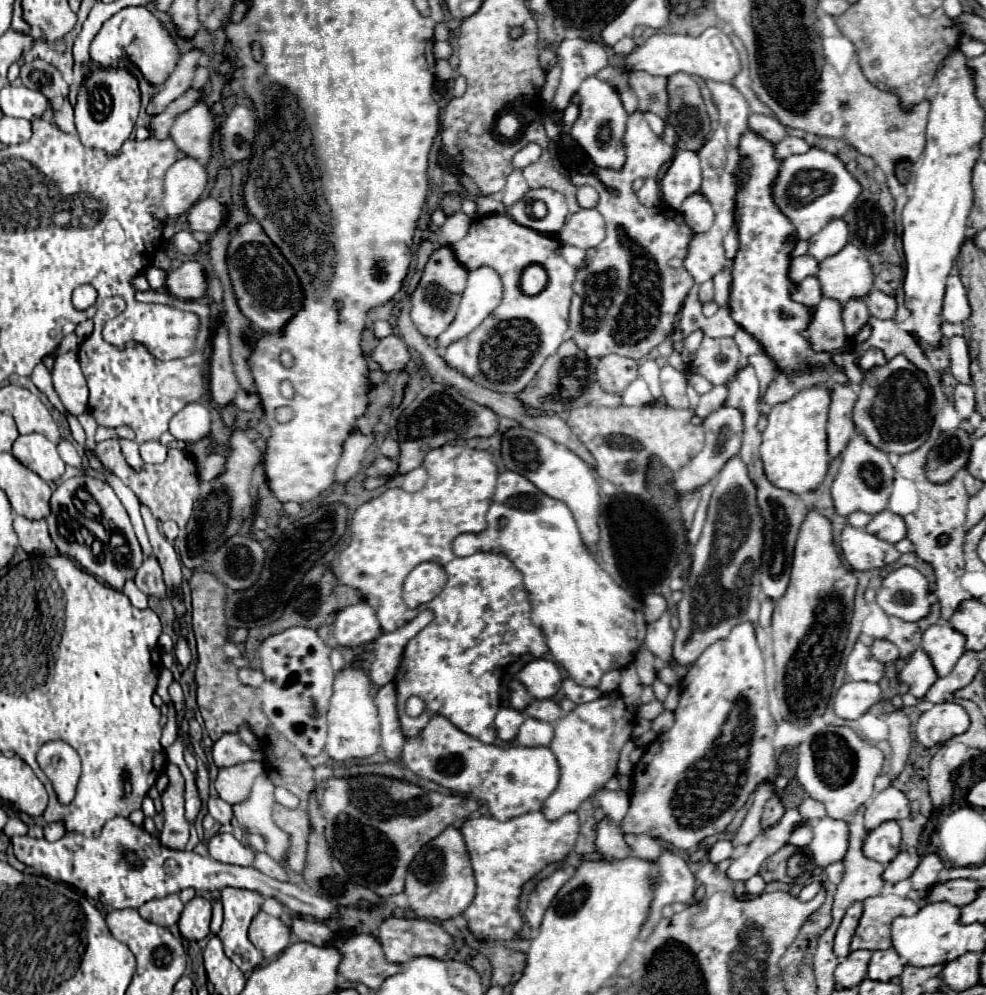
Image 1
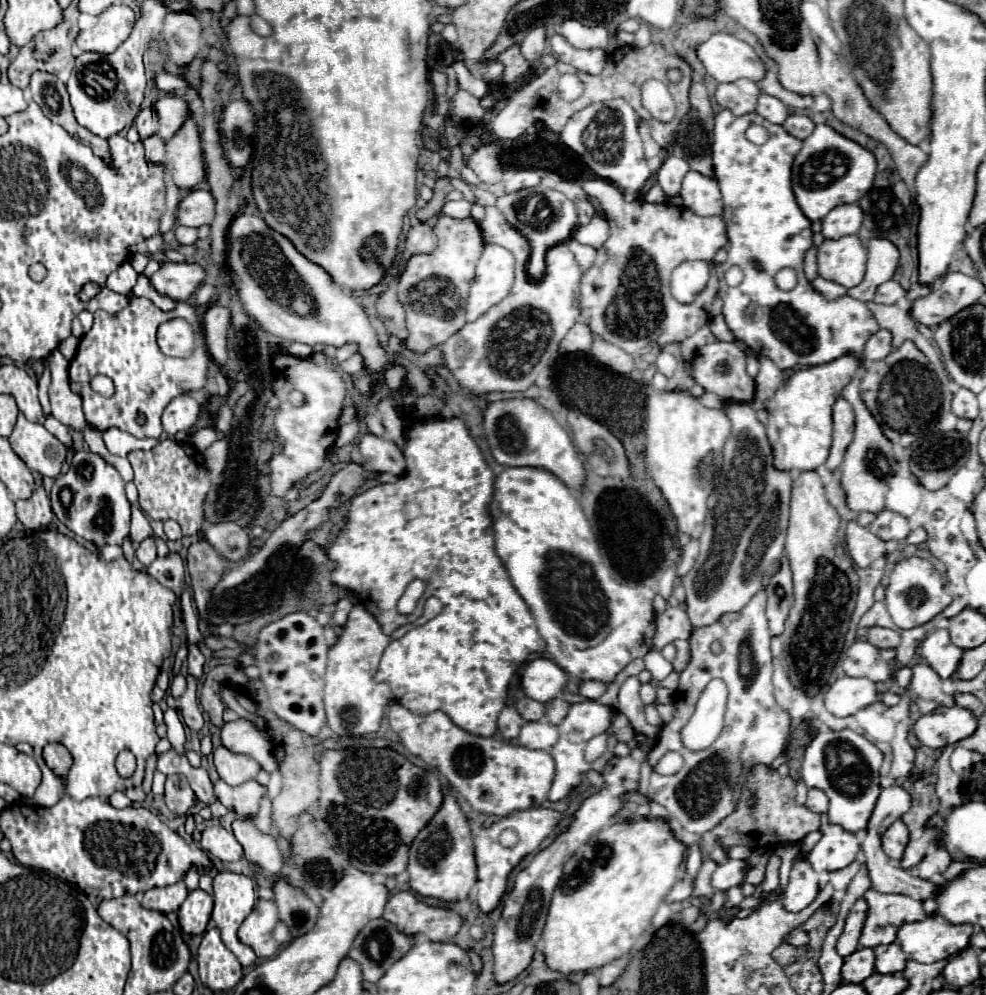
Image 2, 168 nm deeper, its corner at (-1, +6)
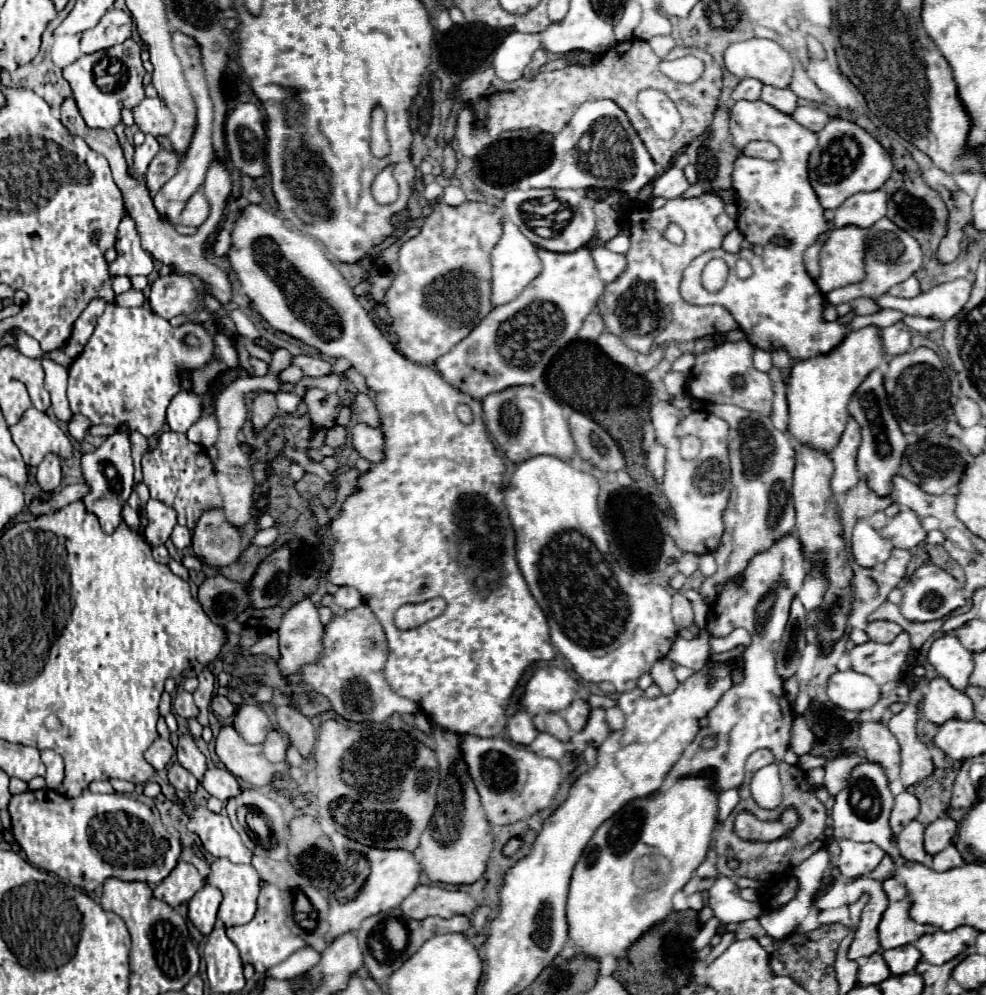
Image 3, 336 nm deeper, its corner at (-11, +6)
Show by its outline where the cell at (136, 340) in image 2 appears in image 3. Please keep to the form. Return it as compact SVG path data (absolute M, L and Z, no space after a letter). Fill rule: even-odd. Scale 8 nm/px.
M106 305L106 311L102 313L90 341L86 343L84 351L74 359L68 373L68 401L72 413L86 415L94 425L128 425L136 431L140 431L146 437L158 435L162 427L166 425L166 409L176 393L182 391L182 371L194 373L198 369L204 369L214 353L214 337L206 331L204 325L186 321L178 327L172 327L168 319L160 317L152 309L146 307L120 307L120 305ZM194 333L200 339L200 347L186 347L182 345L182 337Z

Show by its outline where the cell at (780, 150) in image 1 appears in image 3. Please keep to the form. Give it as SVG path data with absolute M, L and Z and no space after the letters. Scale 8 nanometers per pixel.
M798 107L792 113L792 119L798 121L800 125L804 125L806 129L814 131L814 133L820 133L824 129L824 125L830 121L830 117L818 107Z

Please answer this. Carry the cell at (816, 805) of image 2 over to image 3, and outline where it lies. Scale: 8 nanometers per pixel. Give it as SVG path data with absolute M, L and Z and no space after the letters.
M838 757L838 759L828 761L824 787L828 789L830 797L836 797L840 793L840 789L844 789L848 773L852 769L852 761L856 761L856 757Z

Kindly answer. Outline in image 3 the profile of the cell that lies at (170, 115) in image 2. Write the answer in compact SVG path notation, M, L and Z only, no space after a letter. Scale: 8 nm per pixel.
M144 99L134 109L134 121L144 133L152 133L154 137L168 137L174 125L172 111L164 105L164 101L156 99Z

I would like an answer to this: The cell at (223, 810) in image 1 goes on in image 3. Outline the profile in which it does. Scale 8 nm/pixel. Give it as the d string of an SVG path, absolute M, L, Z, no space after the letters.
M182 735L176 747L176 761L188 769L198 781L204 779L204 773L208 769L206 765L206 757L200 753L200 749L196 747L196 743L192 741L190 735Z

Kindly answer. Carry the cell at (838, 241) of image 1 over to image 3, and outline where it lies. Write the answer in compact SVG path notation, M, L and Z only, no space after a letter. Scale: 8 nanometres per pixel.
M882 189L872 193L856 193L848 197L834 213L834 227L838 229L848 225L868 229L886 215L886 193Z

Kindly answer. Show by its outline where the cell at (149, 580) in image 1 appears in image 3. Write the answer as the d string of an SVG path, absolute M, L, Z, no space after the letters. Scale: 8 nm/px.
M148 499L146 511L148 511L148 527L144 529L146 541L152 547L164 545L176 525L176 513L172 513L172 509L168 509L168 505L164 505L162 501L156 501L156 499Z

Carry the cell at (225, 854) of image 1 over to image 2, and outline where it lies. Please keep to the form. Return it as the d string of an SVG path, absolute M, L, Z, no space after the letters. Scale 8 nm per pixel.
M220 825L206 827L202 831L200 845L208 855L218 857L222 861L238 861L238 859L242 859L242 845L236 841L236 837L230 831L226 831Z

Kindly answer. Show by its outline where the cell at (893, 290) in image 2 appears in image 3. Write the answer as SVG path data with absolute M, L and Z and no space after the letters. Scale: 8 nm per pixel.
M910 277L910 279L894 285L888 293L894 297L916 297L920 293L920 285L918 285L916 277Z

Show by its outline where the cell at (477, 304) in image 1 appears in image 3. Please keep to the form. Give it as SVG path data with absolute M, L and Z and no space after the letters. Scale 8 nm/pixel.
M502 217L500 223L502 223L502 237L492 249L492 297L490 297L492 307L516 299L542 269L540 259L536 255L536 247L520 233L520 229L516 229L516 225L512 225L512 221L506 217Z

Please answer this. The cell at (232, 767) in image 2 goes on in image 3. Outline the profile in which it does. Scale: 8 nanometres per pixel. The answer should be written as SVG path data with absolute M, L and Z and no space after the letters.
M222 727L216 739L216 755L226 769L248 785L262 787L270 783L270 777L280 771L286 773L286 763L270 763L262 755L262 745L248 745L234 727Z

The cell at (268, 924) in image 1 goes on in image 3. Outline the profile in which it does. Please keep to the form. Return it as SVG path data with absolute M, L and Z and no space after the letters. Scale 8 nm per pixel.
M264 885L262 891L260 891L260 897L258 897L256 917L248 925L238 925L238 927L232 927L232 929L226 927L226 933L232 939L232 943L238 947L242 961L244 963L252 963L258 973L264 973L270 967L286 961L296 949L306 945L300 937L296 937L286 927L284 913L286 913L286 909L284 909L284 901L282 901L280 891L274 885Z

